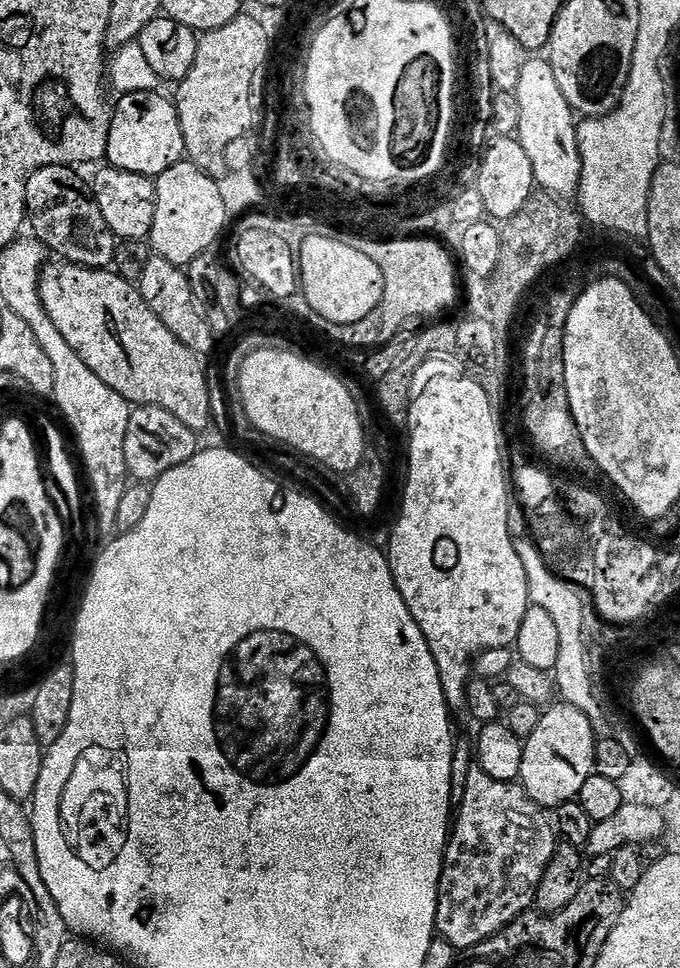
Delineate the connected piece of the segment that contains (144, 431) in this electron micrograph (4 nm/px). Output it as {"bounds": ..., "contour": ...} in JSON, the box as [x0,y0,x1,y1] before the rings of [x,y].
{"bounds":[126,404,198,482],"contour":[[[155,404],[133,407],[130,426],[126,430],[126,466],[128,475],[133,481],[148,480],[154,482],[166,470],[174,470],[174,466],[182,466],[198,450],[197,433],[186,427],[174,414]]]}

